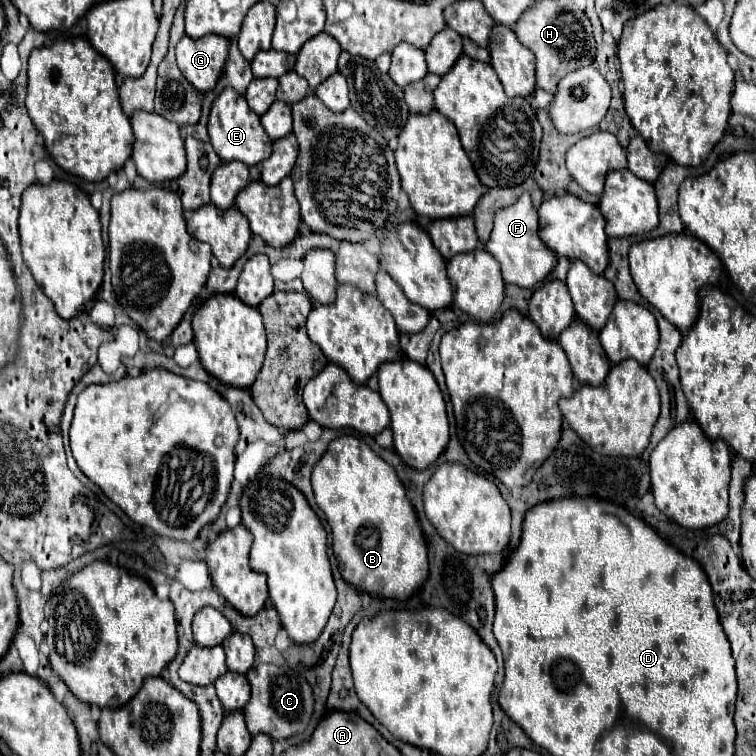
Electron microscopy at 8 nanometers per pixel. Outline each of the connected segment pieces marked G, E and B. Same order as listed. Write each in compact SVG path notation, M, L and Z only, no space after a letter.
M208 34L198 40L182 36L182 40L176 44L176 64L190 84L200 92L208 92L216 86L226 56L228 38L224 36Z
M226 88L212 104L210 110L210 122L208 122L208 134L210 142L224 162L240 160L246 166L254 166L262 160L266 160L272 154L272 140L264 132L264 126L260 124L260 118L248 108L246 98L240 96L236 90Z
M354 436L332 440L312 472L312 490L330 526L340 574L356 590L380 598L408 600L428 580L426 540L416 512L394 468L368 444Z

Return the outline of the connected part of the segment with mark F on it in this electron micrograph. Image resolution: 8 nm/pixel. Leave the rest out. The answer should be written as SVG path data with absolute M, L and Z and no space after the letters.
M522 194L516 204L500 210L494 218L494 230L486 242L486 250L502 264L502 278L506 284L520 288L534 288L556 266L556 252L548 250L538 236L538 212L530 204L530 196Z

